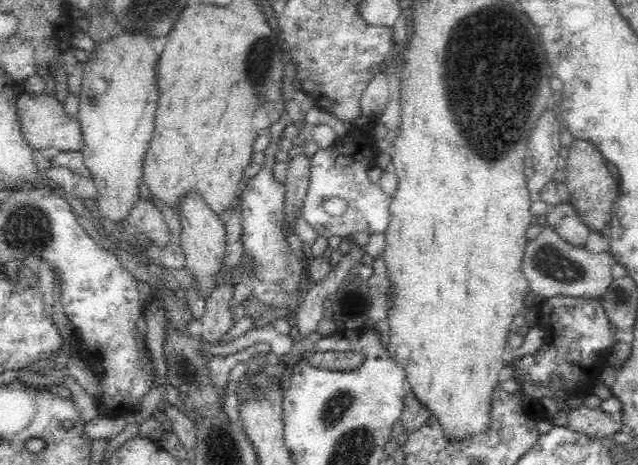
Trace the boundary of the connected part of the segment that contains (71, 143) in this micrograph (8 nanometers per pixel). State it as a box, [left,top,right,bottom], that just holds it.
[17,93,83,151]

